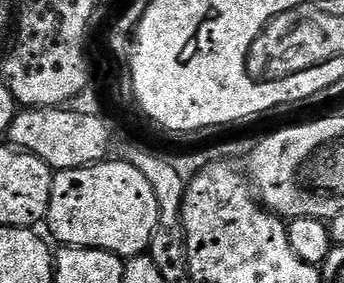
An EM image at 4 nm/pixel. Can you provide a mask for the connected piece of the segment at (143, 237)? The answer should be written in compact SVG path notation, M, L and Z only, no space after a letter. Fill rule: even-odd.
M125 161L112 162L91 163L88 167L53 174L46 227L52 230L57 244L66 247L93 247L121 257L142 255L149 250L152 234L158 225L158 198L155 197L150 182L134 165Z

